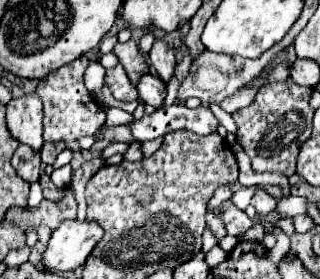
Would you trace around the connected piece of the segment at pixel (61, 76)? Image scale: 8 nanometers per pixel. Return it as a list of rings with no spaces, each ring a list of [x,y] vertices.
[[[83,55],[75,59],[75,63],[69,63],[67,67],[59,67],[51,75],[47,75],[47,79],[39,81],[37,95],[43,101],[43,111],[45,111],[45,119],[43,119],[45,141],[77,141],[85,135],[95,135],[105,125],[107,115],[103,107],[95,103],[84,84],[87,65],[89,59]]]

